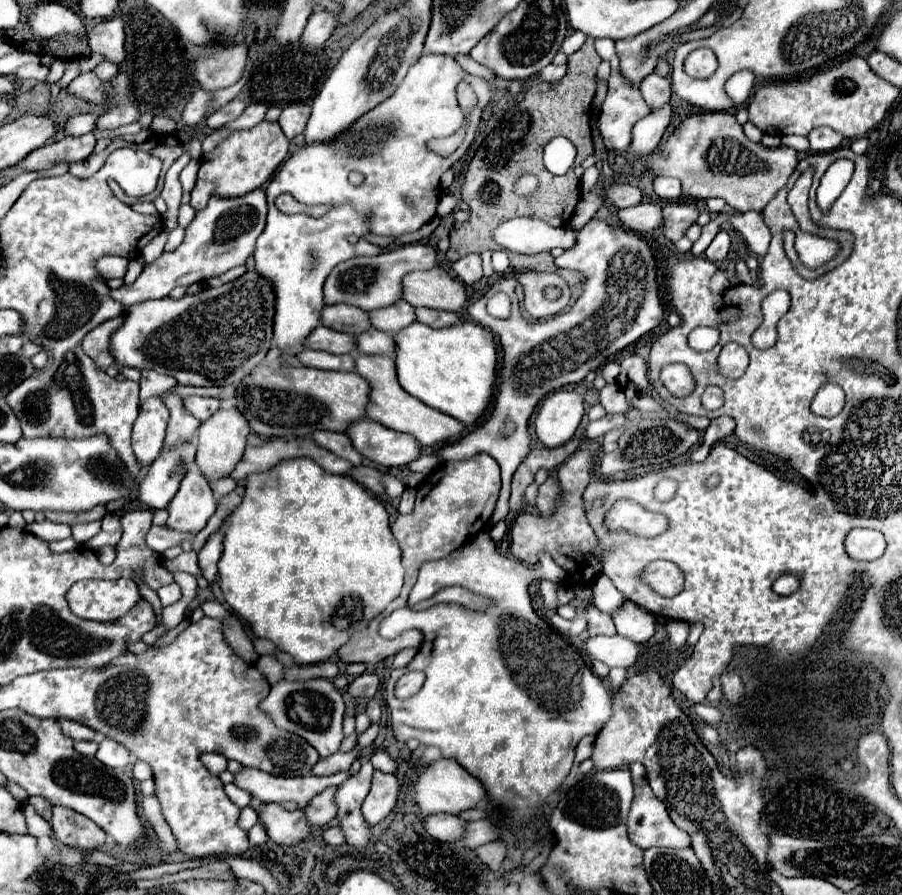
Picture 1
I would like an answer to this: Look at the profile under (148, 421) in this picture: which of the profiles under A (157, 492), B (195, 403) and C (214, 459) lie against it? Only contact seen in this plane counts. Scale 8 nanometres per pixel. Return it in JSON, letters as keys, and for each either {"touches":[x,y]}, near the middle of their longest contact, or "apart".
{"A":{"touches":[156,458]},"B":"apart","C":"apart"}

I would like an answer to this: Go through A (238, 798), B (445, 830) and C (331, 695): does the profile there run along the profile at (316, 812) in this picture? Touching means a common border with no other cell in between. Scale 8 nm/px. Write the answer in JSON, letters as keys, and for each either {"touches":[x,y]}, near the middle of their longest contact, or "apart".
{"A":"apart","B":"apart","C":"apart"}

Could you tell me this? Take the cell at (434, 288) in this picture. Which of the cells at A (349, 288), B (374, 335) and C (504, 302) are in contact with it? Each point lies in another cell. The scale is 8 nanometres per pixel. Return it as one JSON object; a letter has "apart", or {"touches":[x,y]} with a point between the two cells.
{"A":{"touches":[411,272]},"B":"apart","C":"apart"}

